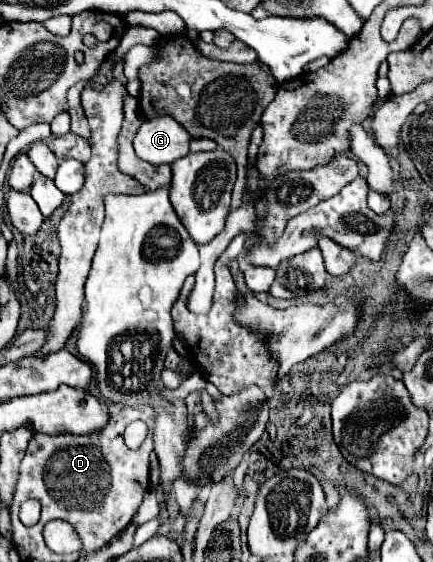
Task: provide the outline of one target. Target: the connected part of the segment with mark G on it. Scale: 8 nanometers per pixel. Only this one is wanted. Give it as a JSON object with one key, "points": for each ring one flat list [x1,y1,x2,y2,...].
{"points":[[157,116,141,124,133,148,139,158,151,164,173,164,189,154,191,136,171,116]]}

